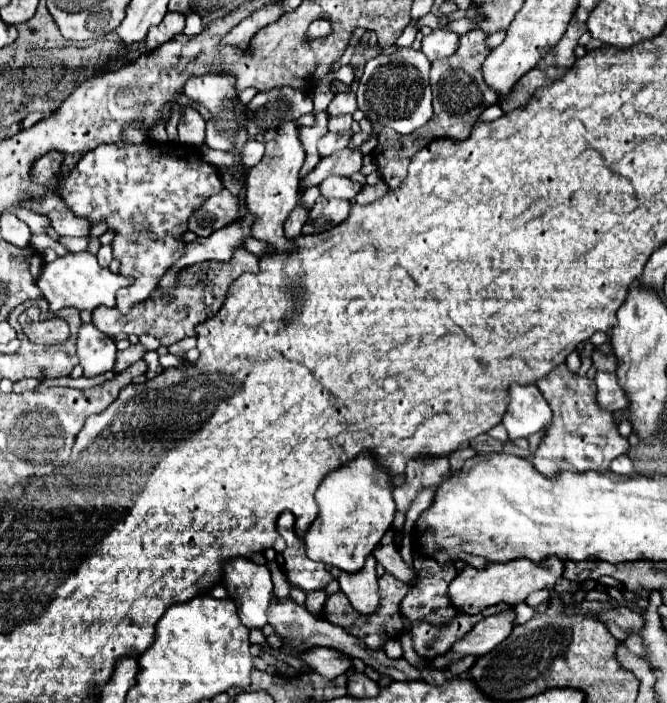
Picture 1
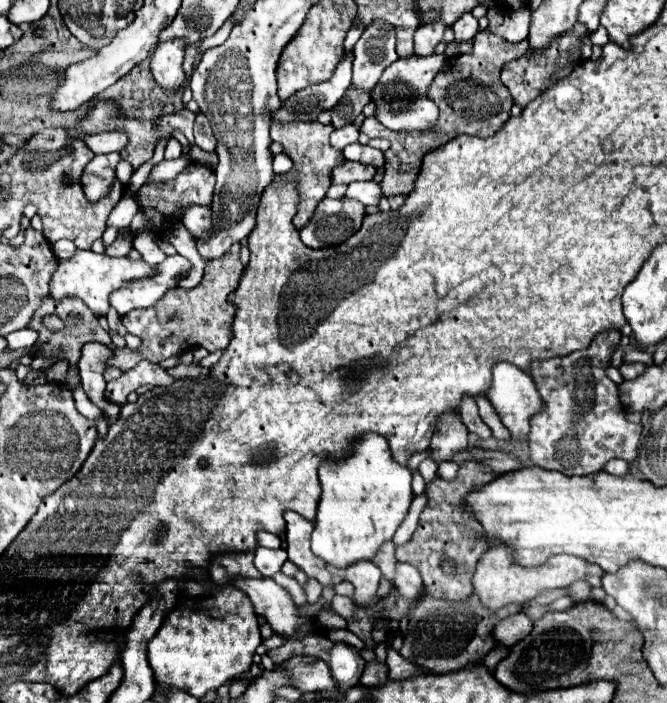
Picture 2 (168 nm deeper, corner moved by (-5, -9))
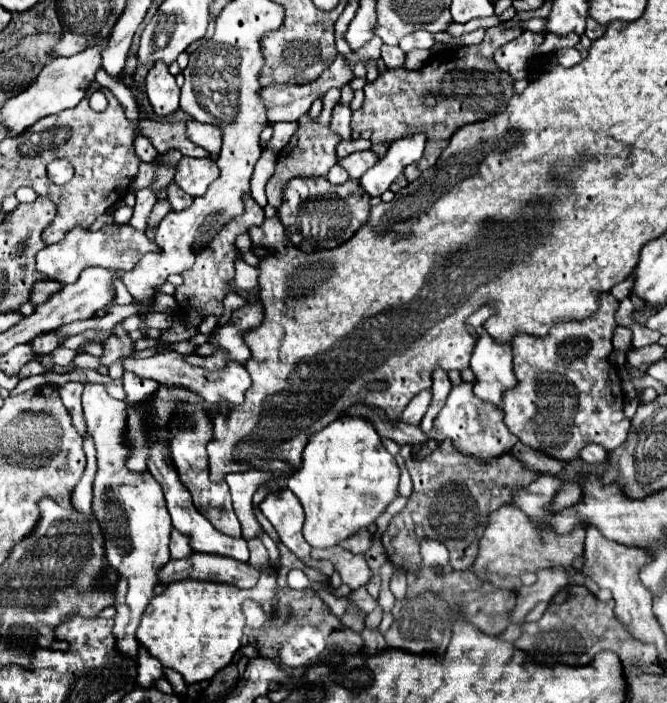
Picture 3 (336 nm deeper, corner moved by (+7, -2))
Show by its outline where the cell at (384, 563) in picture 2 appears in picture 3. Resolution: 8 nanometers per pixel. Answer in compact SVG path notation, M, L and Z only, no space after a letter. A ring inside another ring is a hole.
M362 529L360 533L356 533L356 537L350 537L348 541L344 541L344 549L348 549L350 553L356 553L356 555L364 555L372 545L372 535L368 529Z

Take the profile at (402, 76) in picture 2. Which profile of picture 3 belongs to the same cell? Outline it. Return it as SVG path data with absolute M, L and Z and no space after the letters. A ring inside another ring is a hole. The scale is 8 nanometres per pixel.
M382 45L382 61L386 63L388 69L404 69L406 53L404 53L400 47Z

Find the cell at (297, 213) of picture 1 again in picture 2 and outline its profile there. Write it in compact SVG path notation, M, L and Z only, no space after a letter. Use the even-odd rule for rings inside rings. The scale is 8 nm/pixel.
M318 120L314 122L288 122L288 124L280 124L280 122L272 122L270 134L272 140L280 142L284 146L284 152L290 154L290 158L294 160L294 168L290 170L290 176L296 178L296 188L300 192L300 202L298 202L298 212L294 216L294 226L302 228L316 204L326 196L330 184L332 184L332 168L340 166L342 162L346 162L342 152L336 152L336 148L330 146L330 132L334 130L332 124L320 124Z

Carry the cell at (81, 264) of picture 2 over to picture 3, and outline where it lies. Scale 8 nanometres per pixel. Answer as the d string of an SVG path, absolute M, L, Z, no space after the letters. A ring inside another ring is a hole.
M122 227L120 233L116 233L116 237L104 237L104 233L100 231L92 233L88 229L72 229L64 237L64 241L48 245L36 255L36 269L54 281L60 281L62 285L70 285L80 277L84 267L98 265L98 267L120 267L128 271L150 251L156 251L156 243L148 241L144 231Z

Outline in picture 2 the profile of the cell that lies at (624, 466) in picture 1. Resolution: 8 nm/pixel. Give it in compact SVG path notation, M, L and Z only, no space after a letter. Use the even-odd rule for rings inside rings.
M616 458L616 460L610 460L610 462L604 466L604 470L606 470L608 474L614 474L614 476L624 476L624 474L628 472L628 464L626 464L624 460Z

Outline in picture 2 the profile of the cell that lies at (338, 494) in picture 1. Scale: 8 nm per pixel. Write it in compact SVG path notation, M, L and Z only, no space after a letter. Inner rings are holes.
M374 432L360 436L348 456L340 460L324 458L318 468L318 478L322 496L314 520L312 552L336 568L370 560L380 544L392 540L414 500L410 470L392 458L388 440Z

